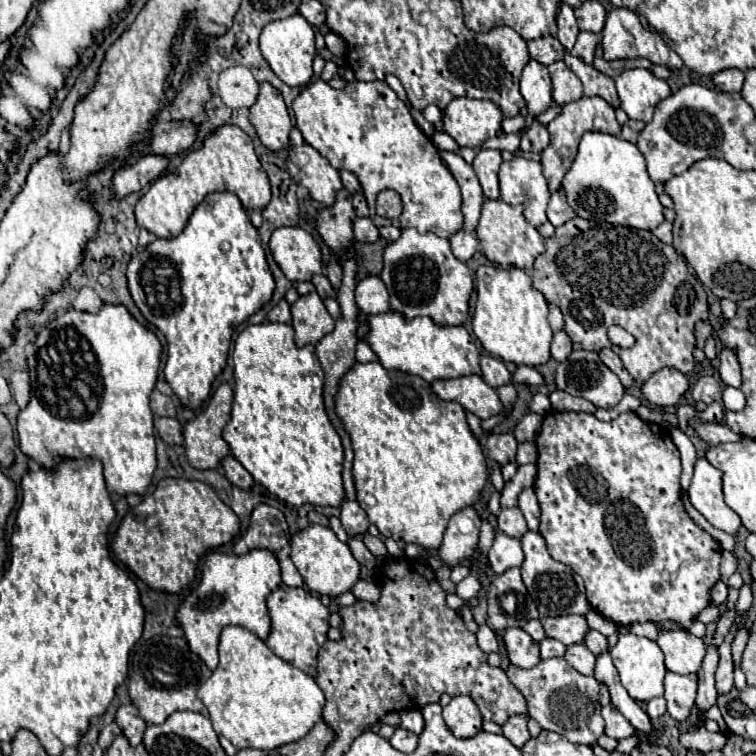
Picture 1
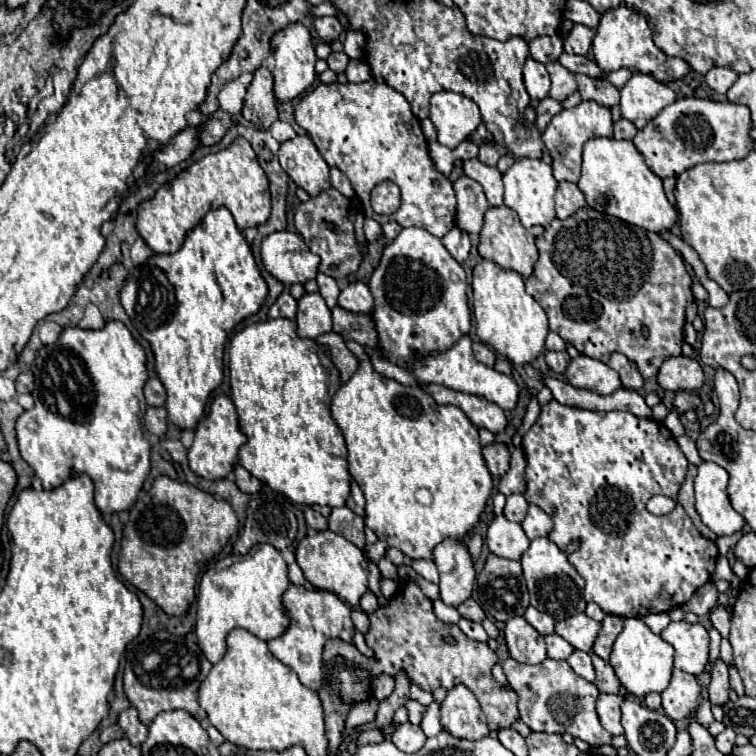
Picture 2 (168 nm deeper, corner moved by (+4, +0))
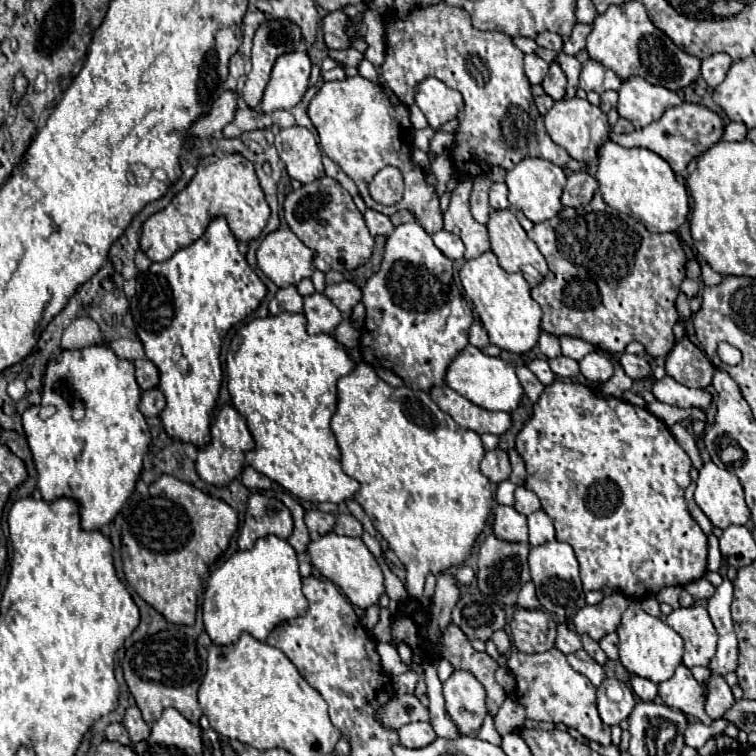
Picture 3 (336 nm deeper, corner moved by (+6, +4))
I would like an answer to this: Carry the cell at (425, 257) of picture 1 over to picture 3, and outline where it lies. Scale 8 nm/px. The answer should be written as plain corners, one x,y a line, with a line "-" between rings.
417,223
395,227
385,245
381,269
363,287
367,309
359,351
373,367
393,369
409,387
429,391
441,383
449,359
467,345
473,311
453,281
453,263

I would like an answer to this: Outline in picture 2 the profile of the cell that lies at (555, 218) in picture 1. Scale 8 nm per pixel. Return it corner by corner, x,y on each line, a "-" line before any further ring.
559,183
557,193
555,193
555,209
557,209
557,217
559,219
567,219
571,217
577,209
585,207
587,201
583,199
583,193
579,191
579,187
575,183

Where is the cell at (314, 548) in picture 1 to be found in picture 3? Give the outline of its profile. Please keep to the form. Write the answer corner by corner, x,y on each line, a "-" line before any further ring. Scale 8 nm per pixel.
325,533
317,539
313,539
307,547
307,553
311,557
311,565
329,581
333,581
345,595
347,599
361,609
367,609
379,601
379,595
385,591
383,589
383,573
375,561
375,557
369,553
365,543
361,539
337,535
337,533

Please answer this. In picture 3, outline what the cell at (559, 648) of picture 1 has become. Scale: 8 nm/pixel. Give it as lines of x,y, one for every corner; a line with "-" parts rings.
557,623
557,641
555,641
555,647
569,655
569,653
575,653
581,649
581,643
579,643
579,635
569,631
565,623

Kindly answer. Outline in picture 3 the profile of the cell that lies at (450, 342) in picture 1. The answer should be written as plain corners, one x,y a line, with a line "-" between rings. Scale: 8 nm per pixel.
467,345
457,357
449,363
445,373
445,385
469,399
471,403
489,409
489,411
513,411
523,395
523,387
515,375
515,367
499,357
487,357
477,347

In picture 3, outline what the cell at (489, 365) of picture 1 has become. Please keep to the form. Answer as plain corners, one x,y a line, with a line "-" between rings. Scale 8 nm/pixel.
477,321
471,325
471,331
469,331
469,343
471,343
471,345
475,345
477,349
481,349
481,351
489,345
487,331
485,331
485,329
483,329
483,325
481,325
481,323
477,323

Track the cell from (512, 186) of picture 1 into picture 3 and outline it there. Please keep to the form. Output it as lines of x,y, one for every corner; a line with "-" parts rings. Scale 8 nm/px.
525,157
521,163
517,163
511,171
507,171
505,183
509,187
509,203
513,209
523,211
527,219
533,223
541,223
551,219
561,211
561,191
565,185
565,173
561,167
557,167
551,161
539,159
539,157

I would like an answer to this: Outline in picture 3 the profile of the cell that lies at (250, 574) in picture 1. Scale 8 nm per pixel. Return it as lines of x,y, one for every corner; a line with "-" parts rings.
275,535
257,539
255,547
249,551
233,553
211,573
203,593
203,623
215,645
235,643
245,631
255,639
265,641
277,625
305,615
305,611
307,599
301,593
295,551
285,539
277,539

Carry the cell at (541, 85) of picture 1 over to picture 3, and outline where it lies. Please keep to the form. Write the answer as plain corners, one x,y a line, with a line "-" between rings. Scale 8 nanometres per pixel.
525,55
525,73
531,85
541,85
547,71
549,71
549,63
545,63
541,57

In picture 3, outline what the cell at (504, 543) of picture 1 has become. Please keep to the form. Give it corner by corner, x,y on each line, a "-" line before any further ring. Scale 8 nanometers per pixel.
499,505
495,509
493,535
509,543
529,543
527,539
527,517
517,513
513,507

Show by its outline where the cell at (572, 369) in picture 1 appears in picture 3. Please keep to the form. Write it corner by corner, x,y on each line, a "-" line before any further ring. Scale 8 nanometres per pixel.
589,353
585,355
581,361
579,361
579,369
581,369
581,375
591,383
591,385
597,385
597,383
605,383
613,377
613,363
599,355
599,353

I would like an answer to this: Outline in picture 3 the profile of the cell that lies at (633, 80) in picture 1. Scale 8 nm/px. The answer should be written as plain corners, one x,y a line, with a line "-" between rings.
629,77
619,89
617,111
621,117
629,119
635,129
641,129
659,119
667,107
681,103
683,101
675,91
661,85
651,85
643,77

